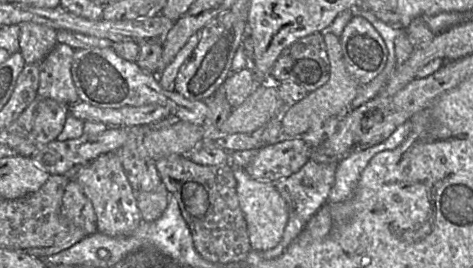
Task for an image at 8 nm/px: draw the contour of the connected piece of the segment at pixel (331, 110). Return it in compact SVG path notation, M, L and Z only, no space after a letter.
M324 31L322 32L324 35L324 41L325 41L325 45L326 45L326 49L327 49L327 56L328 56L328 61L329 61L329 80L327 81L326 84L324 84L321 88L317 89L314 92L309 93L303 100L301 100L300 102L288 107L286 109L286 112L284 113L283 117L282 117L282 121L281 121L281 131L280 131L280 141L284 141L284 140L288 140L288 139L293 139L293 138L299 138L303 133L306 133L308 131L310 131L312 128L318 128L319 126L321 126L324 122L326 122L327 120L329 120L330 118L334 118L334 117L338 117L343 115L344 113L348 113L353 109L357 109L362 107L364 104L366 104L367 102L361 104L360 106L356 107L356 108L352 108L351 107L351 102L356 98L361 85L359 85L348 73L346 67L345 67L345 63L344 63L344 59L343 59L343 53L342 53L342 48L341 48L341 44L340 44L340 38L335 36L334 34L328 32L328 31Z

